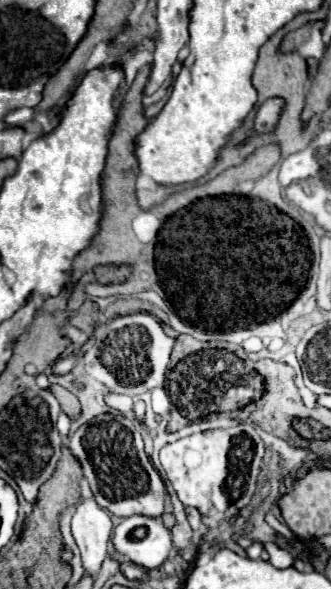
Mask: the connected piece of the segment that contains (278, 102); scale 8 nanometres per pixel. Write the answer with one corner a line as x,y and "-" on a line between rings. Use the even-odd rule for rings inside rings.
268,98
268,100
258,108
258,112
256,112
256,116
254,116
254,132
258,132
258,134
274,132
284,108
286,108
284,98

